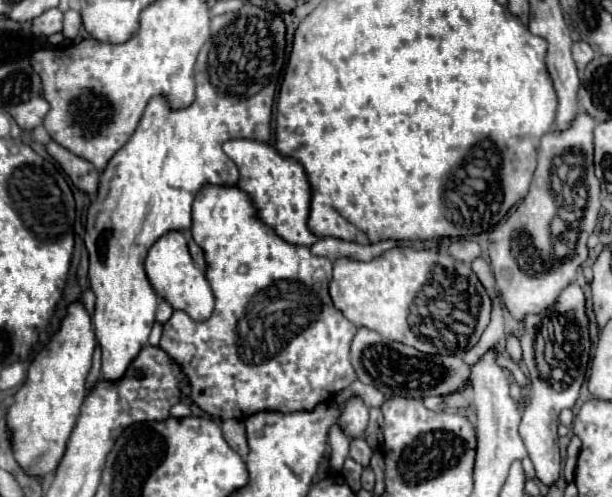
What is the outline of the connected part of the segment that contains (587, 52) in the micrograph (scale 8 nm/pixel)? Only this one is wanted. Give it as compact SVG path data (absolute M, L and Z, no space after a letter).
M582 40L574 42L574 46L572 46L572 58L574 58L574 62L576 62L578 68L584 68L594 58L594 50L586 42L582 42Z

